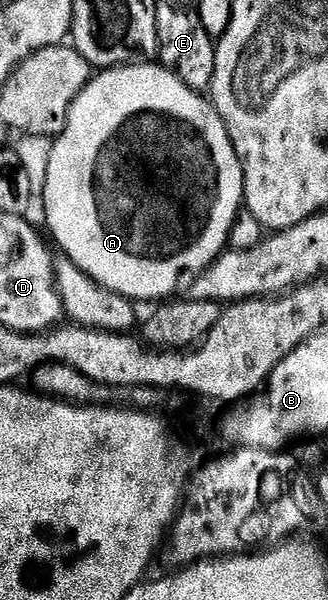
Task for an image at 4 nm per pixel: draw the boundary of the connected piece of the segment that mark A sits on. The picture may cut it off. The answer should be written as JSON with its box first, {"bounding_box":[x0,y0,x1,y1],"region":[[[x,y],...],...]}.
{"bounding_box":[43,63,245,302],"region":[[[132,63],[122,67],[116,67],[114,69],[105,69],[96,72],[92,76],[91,80],[88,81],[87,85],[77,95],[77,99],[72,103],[71,110],[67,116],[67,125],[63,129],[63,132],[58,137],[54,138],[53,144],[55,145],[51,149],[51,154],[47,157],[47,182],[43,185],[43,209],[47,212],[47,225],[51,228],[50,236],[55,236],[54,244],[60,245],[63,248],[62,252],[71,260],[73,263],[77,263],[77,267],[81,267],[81,271],[85,271],[90,275],[97,283],[101,283],[109,291],[119,293],[123,297],[134,299],[136,302],[140,301],[155,301],[158,302],[160,299],[167,299],[172,296],[171,293],[179,285],[179,280],[182,279],[186,273],[190,275],[198,275],[203,270],[210,267],[210,265],[217,260],[220,253],[224,252],[228,248],[229,239],[231,235],[231,229],[234,227],[235,221],[238,219],[240,210],[244,208],[245,202],[243,200],[243,168],[239,162],[239,157],[235,153],[233,143],[229,139],[227,134],[227,128],[225,123],[221,119],[221,115],[216,111],[215,106],[211,104],[210,100],[202,92],[191,89],[185,83],[181,83],[181,79],[177,79],[170,71],[164,69],[162,64],[159,63]]]}

